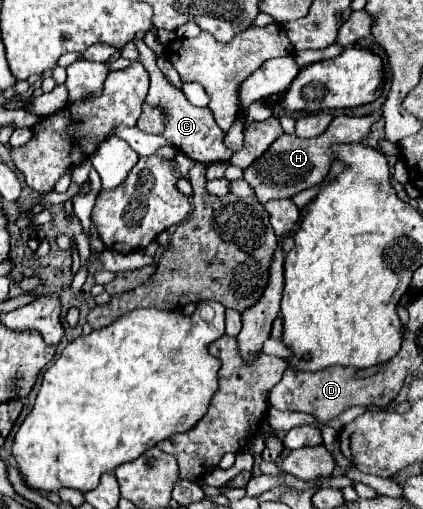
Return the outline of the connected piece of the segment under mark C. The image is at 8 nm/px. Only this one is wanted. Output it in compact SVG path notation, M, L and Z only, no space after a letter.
M134 38L134 44L138 48L138 60L140 64L146 68L146 72L150 74L150 90L146 96L146 104L160 108L164 118L166 118L166 128L160 136L164 136L168 142L172 142L180 152L184 152L188 158L202 162L202 164L212 164L212 162L228 162L232 156L232 150L224 146L224 132L222 128L214 122L212 112L208 108L198 108L192 106L186 96L182 94L182 90L178 90L176 86L172 86L166 76L160 72L160 68L156 66L156 54L154 50L150 50L142 38Z

